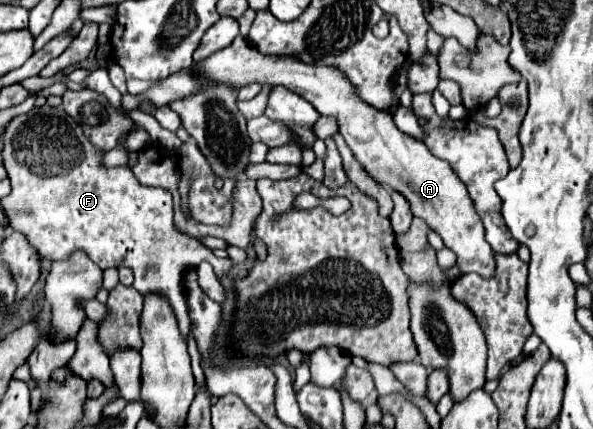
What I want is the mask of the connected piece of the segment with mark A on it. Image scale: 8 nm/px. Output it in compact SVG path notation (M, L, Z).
M237 36L227 48L211 54L209 58L193 64L191 68L183 68L171 74L169 78L151 86L147 92L139 96L123 94L121 112L129 114L131 110L139 110L143 102L149 102L153 110L157 110L179 98L197 94L203 84L225 84L225 86L231 86L233 90L239 90L253 82L261 86L265 84L285 86L291 92L301 94L307 102L311 102L321 116L333 116L337 120L339 134L345 138L347 146L351 148L355 160L363 166L363 170L377 184L389 186L389 190L399 192L401 196L407 198L407 202L411 204L413 216L425 220L429 230L437 232L443 238L445 246L457 254L459 270L463 274L475 272L483 278L493 278L495 252L485 240L483 222L463 182L457 178L451 166L445 160L433 156L421 140L403 134L395 126L393 116L377 108L373 110L373 106L363 102L357 94L357 88L349 82L349 78L339 68L305 64L293 56L261 54L247 38Z

